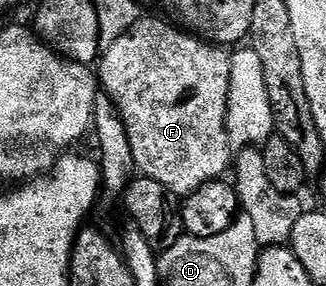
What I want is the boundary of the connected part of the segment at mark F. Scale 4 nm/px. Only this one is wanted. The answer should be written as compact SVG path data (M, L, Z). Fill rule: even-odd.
M145 17L136 23L131 30L128 30L118 40L114 40L103 51L102 57L99 59L98 82L102 87L103 93L112 98L113 103L117 106L118 112L121 113L122 120L125 122L126 132L129 133L130 147L133 149L134 164L136 170L141 175L150 180L158 180L158 184L166 184L166 188L170 188L170 192L174 192L178 196L187 196L198 192L198 188L202 188L207 182L215 182L225 177L224 173L229 173L230 167L234 162L234 151L232 142L228 138L228 93L230 92L230 64L232 59L227 49L221 48L219 45L213 44L205 39L197 38L191 32L185 32L183 29L177 28L171 21L159 22L156 18Z

